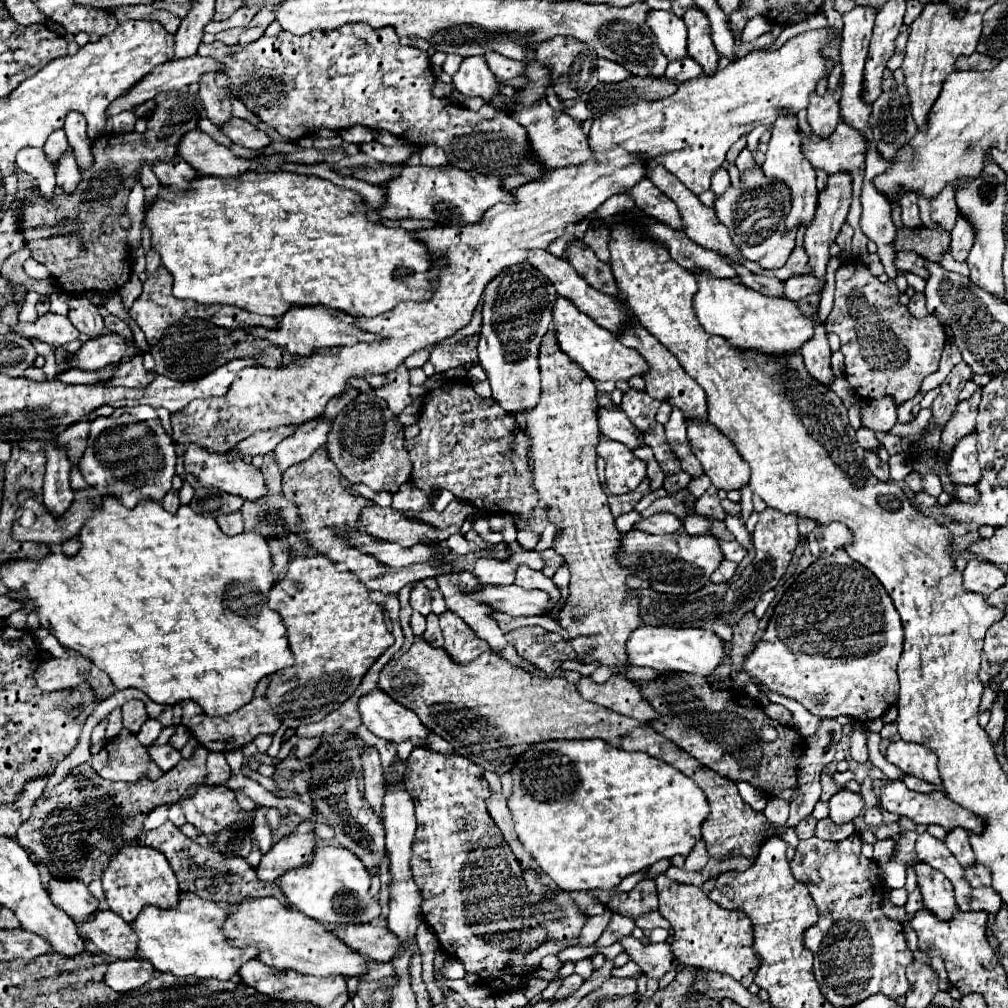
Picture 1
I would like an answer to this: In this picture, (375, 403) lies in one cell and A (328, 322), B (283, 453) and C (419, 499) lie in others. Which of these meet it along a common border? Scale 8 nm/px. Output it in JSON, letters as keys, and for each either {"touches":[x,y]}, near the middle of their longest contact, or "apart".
{"A":"apart","B":{"touches":[328,433]},"C":{"touches":[401,484]}}

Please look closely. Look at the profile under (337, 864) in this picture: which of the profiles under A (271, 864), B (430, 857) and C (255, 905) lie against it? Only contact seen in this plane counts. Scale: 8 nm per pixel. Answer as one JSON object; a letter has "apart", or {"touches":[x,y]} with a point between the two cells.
{"A":{"touches":[299,866]},"B":"apart","C":{"touches":[308,915]}}

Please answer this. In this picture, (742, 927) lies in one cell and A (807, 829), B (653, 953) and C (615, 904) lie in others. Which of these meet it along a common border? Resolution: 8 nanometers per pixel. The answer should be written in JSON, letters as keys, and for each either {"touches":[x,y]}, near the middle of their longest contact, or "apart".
{"A":"apart","B":{"touches":[675,957]},"C":{"touches":[657,894]}}

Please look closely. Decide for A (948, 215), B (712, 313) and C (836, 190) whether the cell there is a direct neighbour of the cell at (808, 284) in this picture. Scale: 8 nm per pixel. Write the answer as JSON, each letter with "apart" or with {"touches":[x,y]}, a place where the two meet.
{"A":"apart","B":{"touches":[790,300]},"C":{"touches":[816,276]}}

